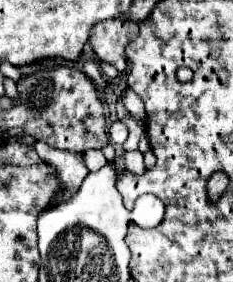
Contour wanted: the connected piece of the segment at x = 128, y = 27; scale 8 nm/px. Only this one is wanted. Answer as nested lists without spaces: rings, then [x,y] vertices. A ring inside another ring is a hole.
[[[110,19],[96,23],[90,31],[90,45],[96,57],[104,63],[114,65],[120,73],[126,71],[126,45],[138,37],[138,21],[128,19]]]

